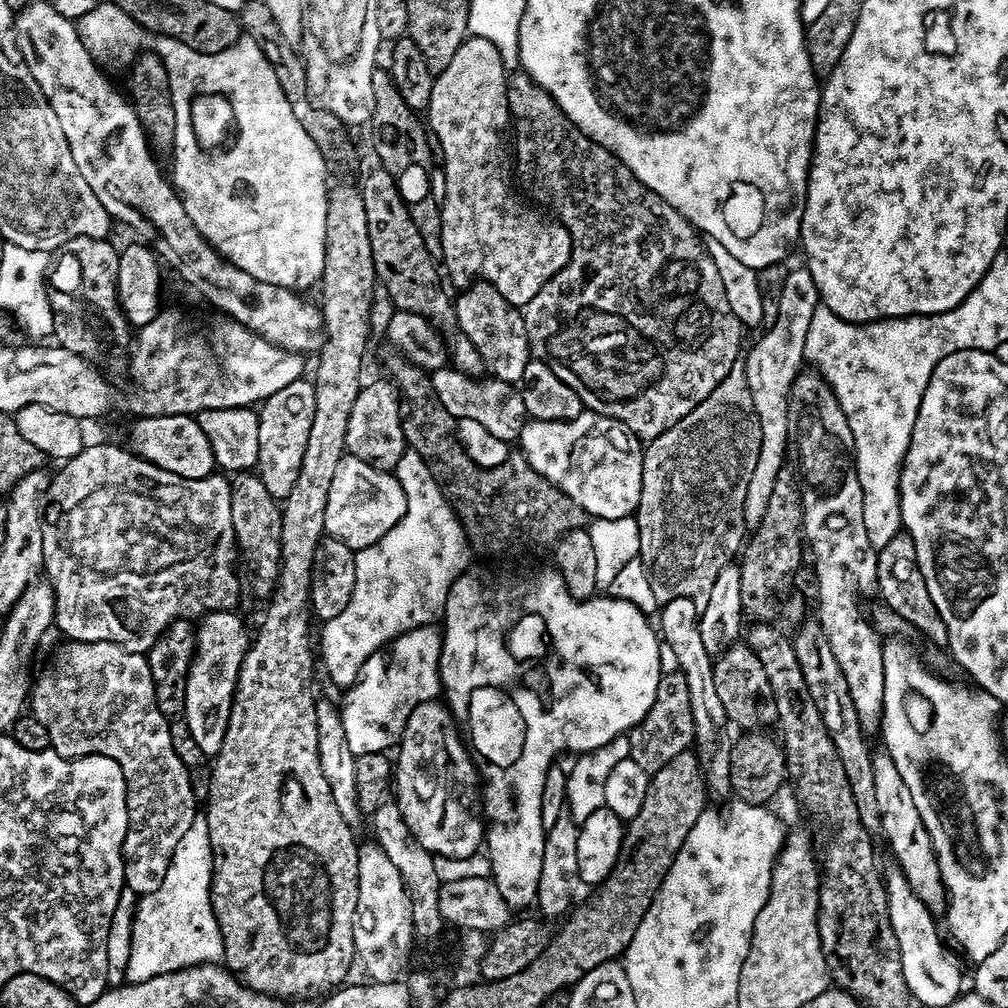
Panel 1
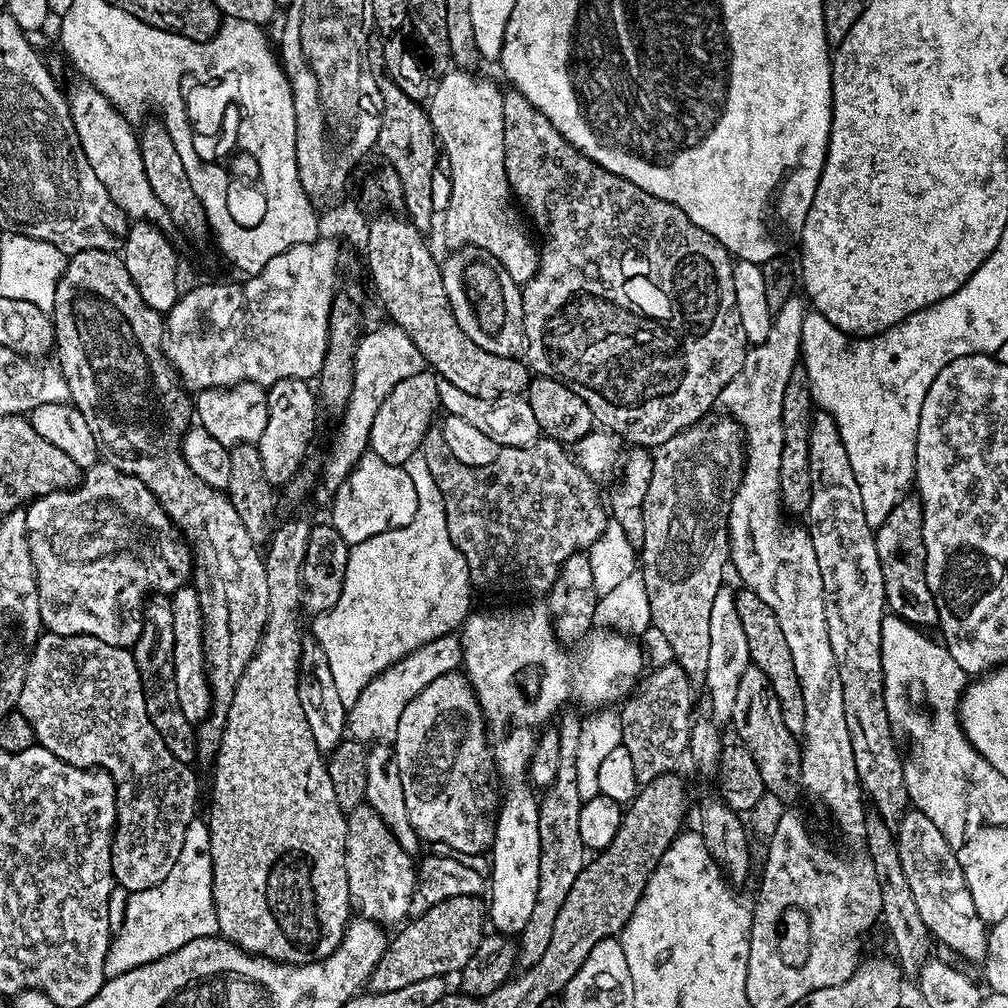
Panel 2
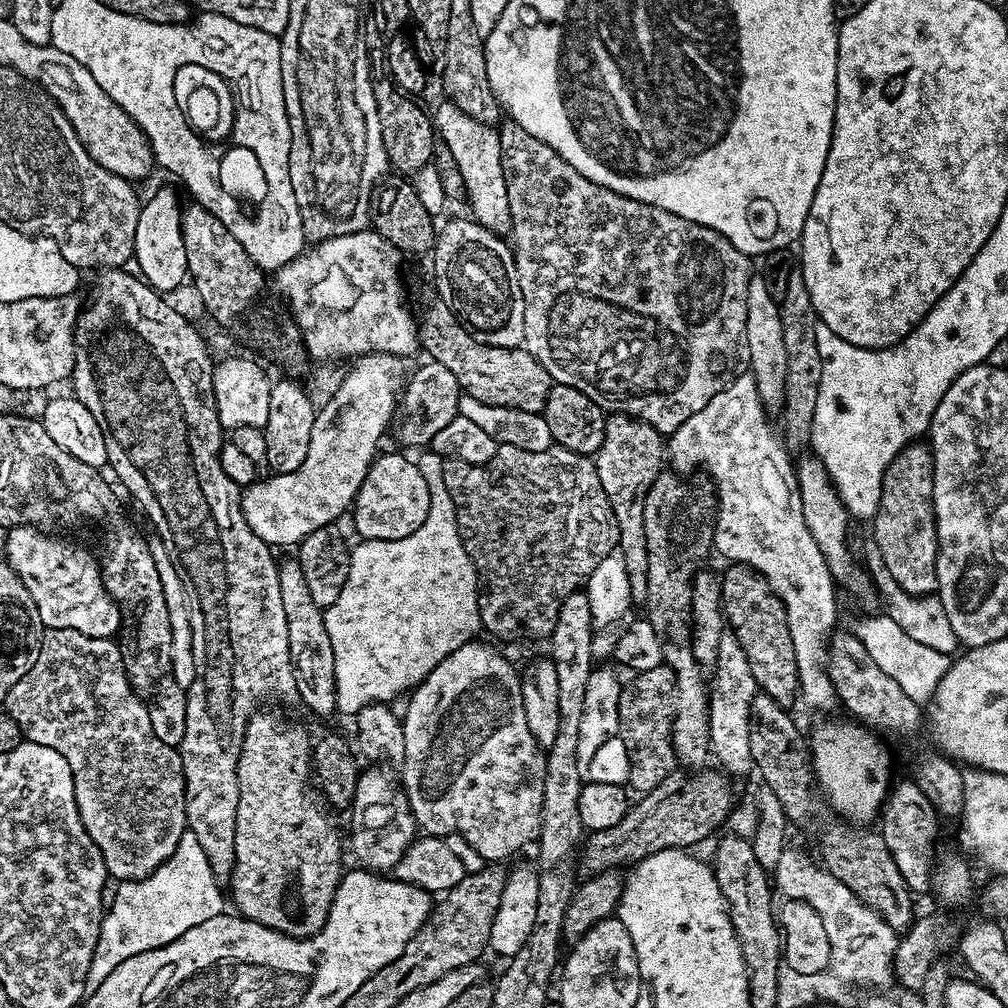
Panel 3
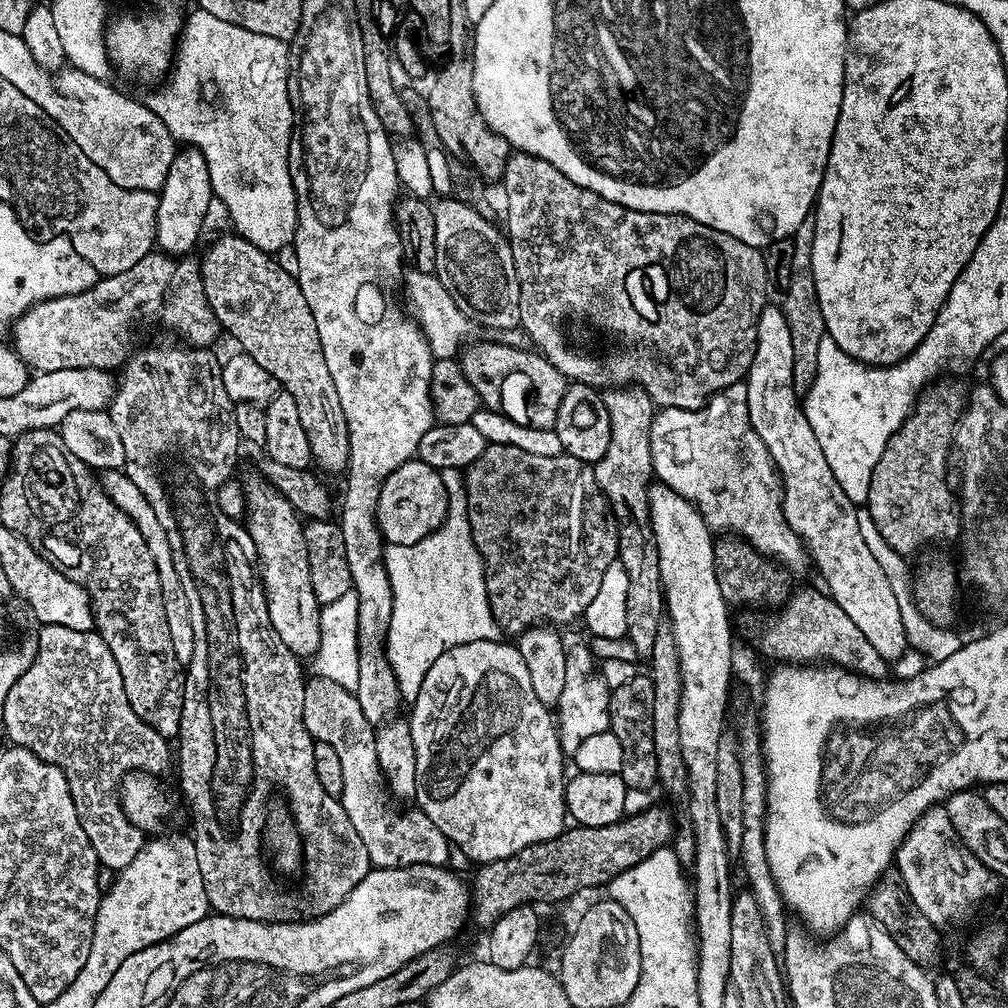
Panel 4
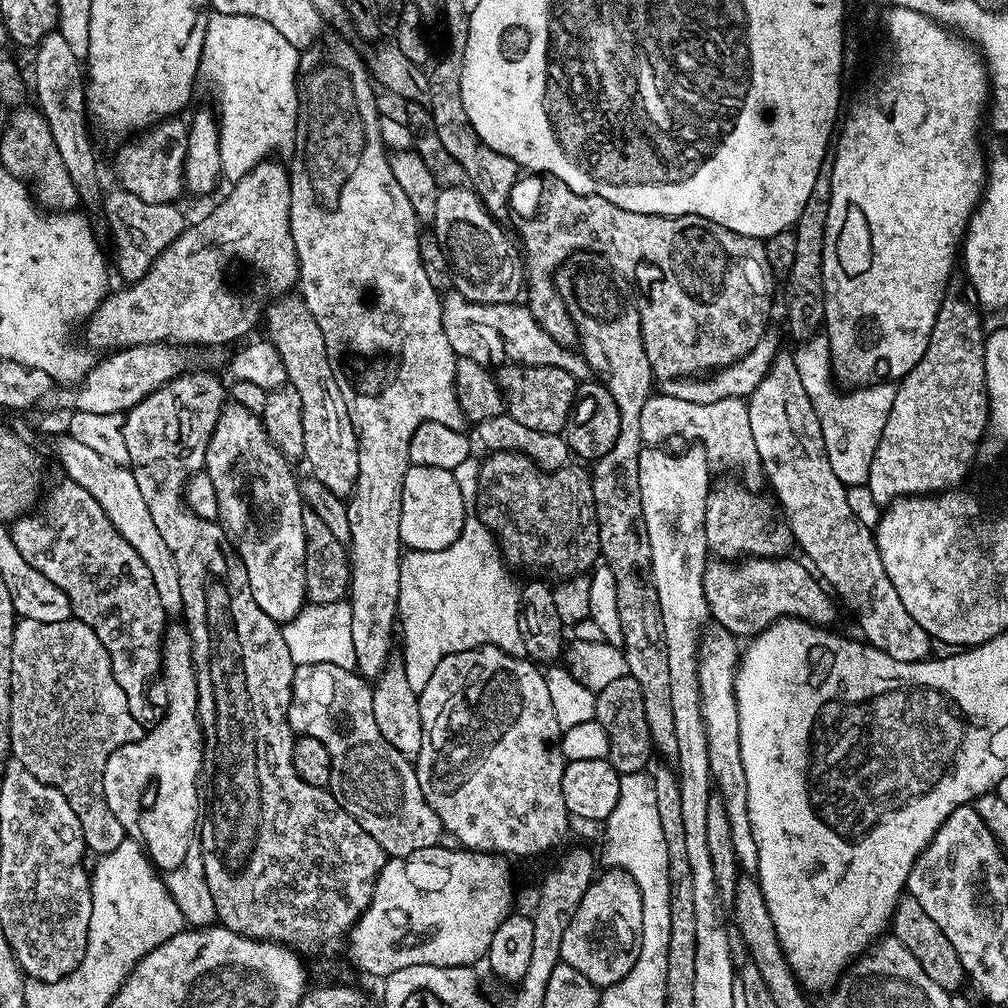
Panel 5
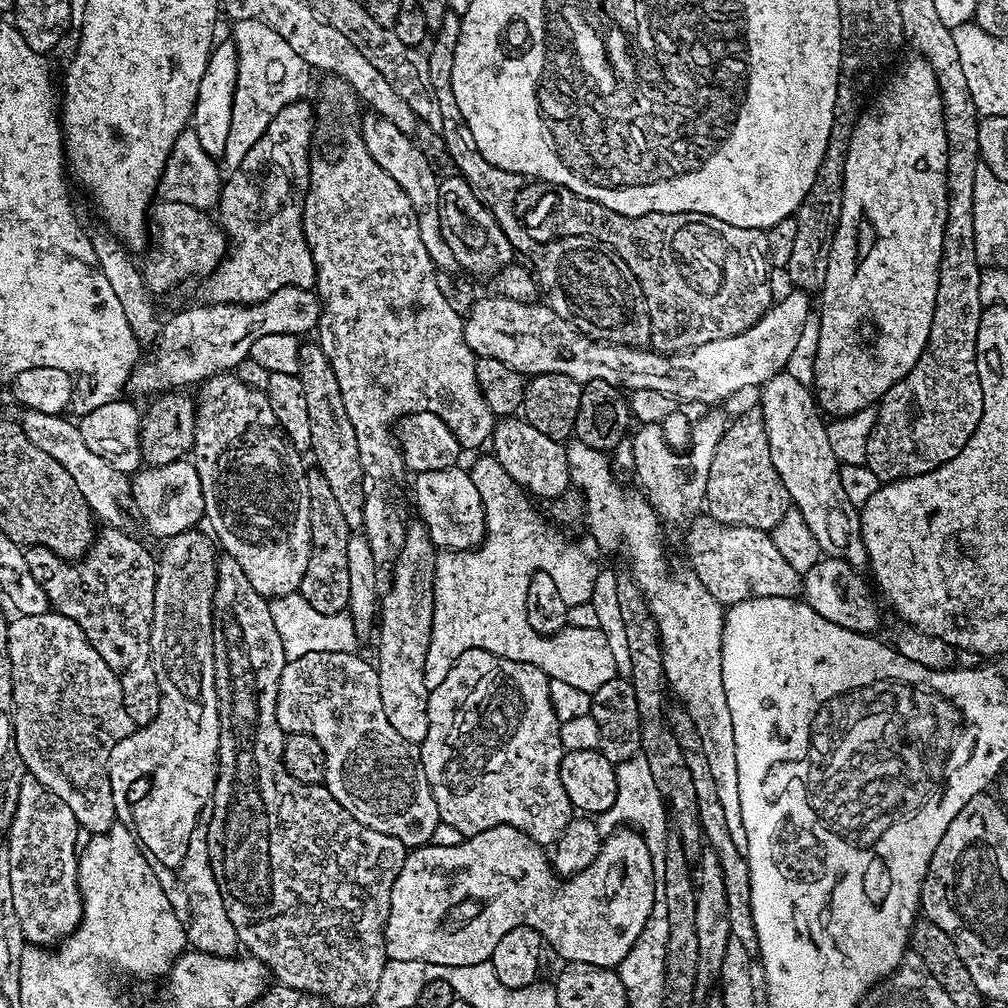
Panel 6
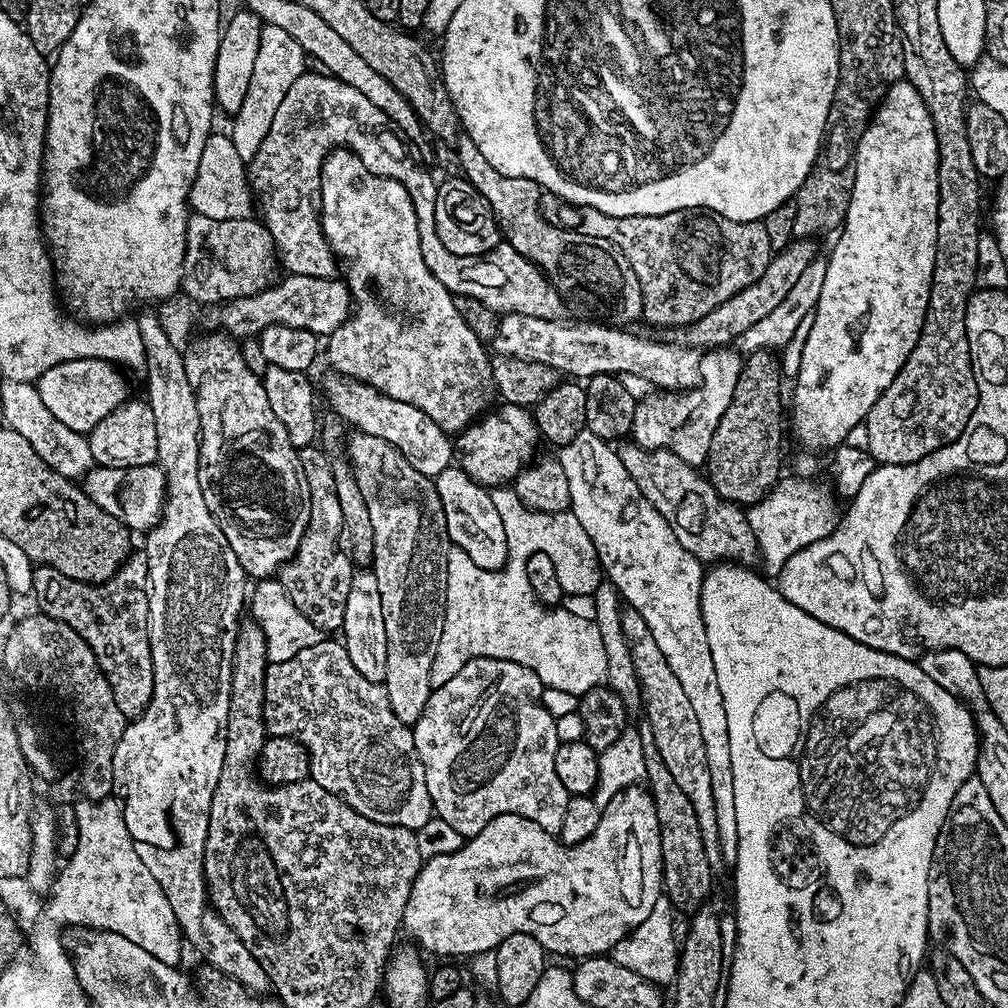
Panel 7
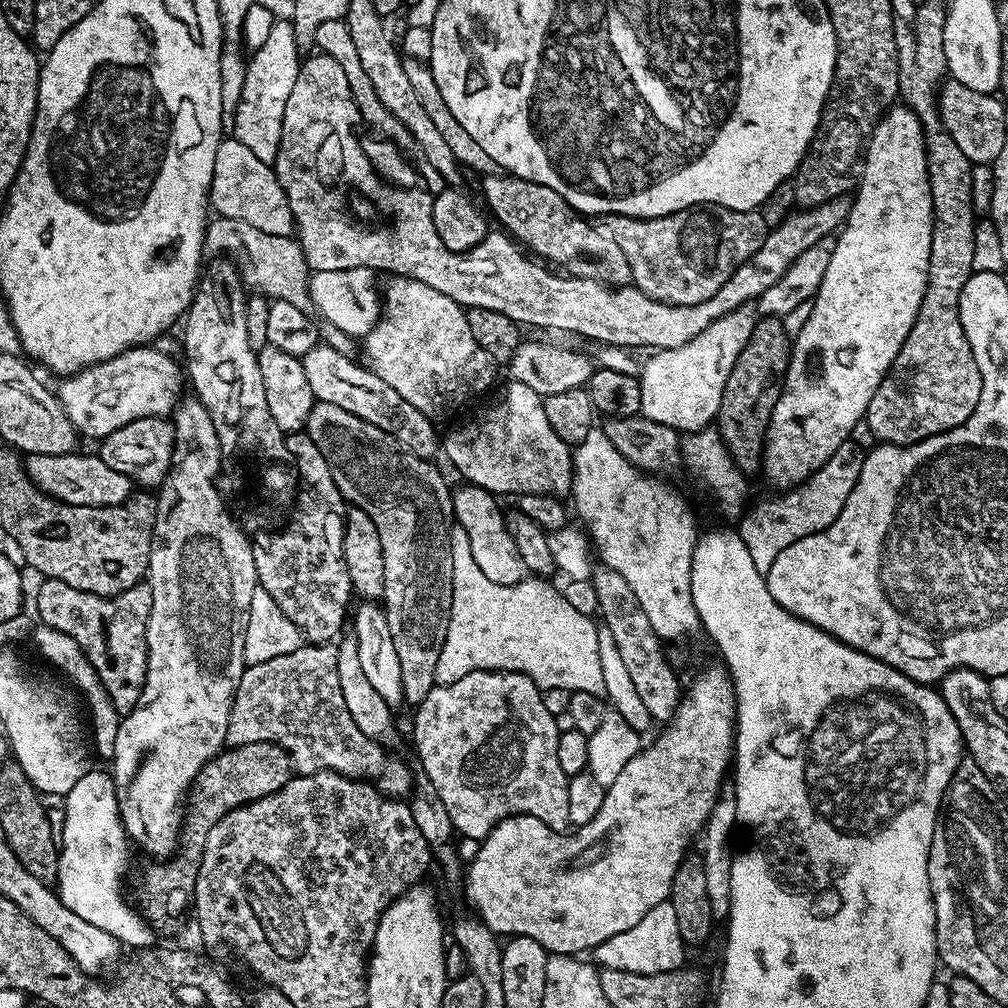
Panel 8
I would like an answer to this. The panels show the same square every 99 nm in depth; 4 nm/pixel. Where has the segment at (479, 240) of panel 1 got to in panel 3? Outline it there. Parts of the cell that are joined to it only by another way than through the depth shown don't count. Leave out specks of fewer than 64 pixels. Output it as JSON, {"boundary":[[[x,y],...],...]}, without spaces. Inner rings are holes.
{"boundary":[[[443,103],[434,111],[434,128],[460,171],[460,180],[464,183],[464,192],[468,195],[469,206],[472,207],[471,219],[486,226],[486,230],[490,230],[495,236],[507,237],[512,230],[512,219],[506,194],[506,178],[502,170],[499,131],[493,125],[475,120],[459,104]]]}

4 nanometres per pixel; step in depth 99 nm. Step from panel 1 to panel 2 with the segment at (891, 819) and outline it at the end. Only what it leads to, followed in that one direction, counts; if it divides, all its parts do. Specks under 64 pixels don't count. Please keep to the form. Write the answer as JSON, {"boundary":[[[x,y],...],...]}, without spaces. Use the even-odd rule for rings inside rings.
{"boundary":[[[908,810],[898,821],[895,838],[914,901],[932,936],[939,943],[941,940],[950,951],[968,960],[983,961],[988,955],[989,929],[974,906],[962,866],[958,866],[958,858],[954,850],[950,850],[942,830],[938,830],[938,826],[934,826],[926,814]]]}

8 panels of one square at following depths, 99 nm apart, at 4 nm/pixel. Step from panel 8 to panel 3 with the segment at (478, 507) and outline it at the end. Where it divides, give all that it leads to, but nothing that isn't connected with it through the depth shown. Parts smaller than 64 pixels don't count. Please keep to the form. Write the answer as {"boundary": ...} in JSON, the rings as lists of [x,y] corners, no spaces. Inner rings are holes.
{"boundary":[[[396,452],[377,455],[350,509],[357,537],[365,540],[406,538],[426,522],[426,514],[430,514],[430,490],[426,486],[426,478],[422,478],[419,463]]]}

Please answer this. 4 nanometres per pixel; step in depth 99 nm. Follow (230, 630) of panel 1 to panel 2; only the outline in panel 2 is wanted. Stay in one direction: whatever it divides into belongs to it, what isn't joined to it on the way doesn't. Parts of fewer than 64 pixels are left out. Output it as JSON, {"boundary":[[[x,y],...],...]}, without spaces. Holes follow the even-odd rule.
{"boundary":[[[192,586],[176,589],[170,596],[174,618],[174,686],[178,690],[178,706],[193,726],[207,721],[212,711],[212,685],[208,683],[208,669],[204,659],[205,623],[200,595]]]}

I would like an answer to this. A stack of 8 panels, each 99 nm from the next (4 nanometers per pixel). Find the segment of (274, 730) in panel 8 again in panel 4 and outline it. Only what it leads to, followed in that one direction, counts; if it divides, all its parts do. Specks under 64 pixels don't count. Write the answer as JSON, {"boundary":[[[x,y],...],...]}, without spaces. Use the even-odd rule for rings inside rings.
{"boundary":[[[316,676],[304,685],[302,714],[313,741],[321,740],[326,742],[326,746],[334,746],[342,761],[342,794],[338,799],[354,830],[358,830],[358,838],[366,842],[372,868],[405,868],[415,864],[445,867],[449,863],[450,845],[442,830],[438,830],[438,826],[434,826],[422,811],[413,810],[399,816],[388,805],[390,792],[378,762],[376,728],[366,714],[362,714],[356,693],[324,676]]]}

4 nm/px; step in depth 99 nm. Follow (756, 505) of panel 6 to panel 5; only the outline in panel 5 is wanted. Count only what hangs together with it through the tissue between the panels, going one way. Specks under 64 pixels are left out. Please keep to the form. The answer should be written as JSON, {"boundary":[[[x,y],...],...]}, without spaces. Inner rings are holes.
{"boundary":[[[743,483],[720,484],[711,489],[706,498],[706,542],[713,557],[725,562],[741,558],[770,556],[784,558],[794,548],[792,531],[784,519],[775,499],[755,496],[751,487]]]}

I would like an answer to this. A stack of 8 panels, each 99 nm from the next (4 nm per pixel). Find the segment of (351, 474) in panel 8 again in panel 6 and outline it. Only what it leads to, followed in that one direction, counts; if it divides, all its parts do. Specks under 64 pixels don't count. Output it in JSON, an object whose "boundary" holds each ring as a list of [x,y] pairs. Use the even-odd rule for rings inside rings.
{"boundary":[[[409,523],[399,556],[391,565],[392,585],[386,588],[378,604],[378,636],[380,632],[380,661],[375,661],[374,667],[378,674],[380,693],[382,694],[382,710],[386,714],[390,726],[406,738],[406,742],[417,746],[423,744],[428,729],[428,693],[430,689],[424,681],[424,666],[426,654],[430,648],[432,619],[434,618],[434,594],[432,587],[436,581],[436,561],[438,549],[433,544],[430,534],[423,523]]]}

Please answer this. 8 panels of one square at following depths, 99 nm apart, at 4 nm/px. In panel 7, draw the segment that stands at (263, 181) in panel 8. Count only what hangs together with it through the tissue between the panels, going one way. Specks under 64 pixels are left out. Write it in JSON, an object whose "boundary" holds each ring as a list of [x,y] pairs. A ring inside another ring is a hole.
{"boundary":[[[231,135],[209,136],[202,150],[202,162],[198,162],[198,174],[192,183],[188,203],[195,215],[215,220],[247,220],[253,215],[254,189],[249,183],[249,169],[238,150],[234,150]]]}

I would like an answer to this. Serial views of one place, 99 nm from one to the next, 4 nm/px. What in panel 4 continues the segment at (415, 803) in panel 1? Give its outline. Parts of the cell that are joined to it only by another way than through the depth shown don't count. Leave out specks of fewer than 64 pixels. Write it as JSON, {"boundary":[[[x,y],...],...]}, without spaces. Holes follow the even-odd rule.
{"boundary":[[[479,640],[478,642],[470,642],[462,646],[454,646],[450,650],[446,650],[446,654],[442,654],[438,658],[434,658],[434,662],[430,666],[430,670],[426,670],[426,678],[422,678],[422,690],[418,694],[416,700],[411,701],[412,716],[410,715],[410,723],[412,725],[412,737],[414,738],[414,754],[416,755],[416,794],[415,803],[418,802],[419,811],[426,814],[426,818],[430,818],[430,822],[434,822],[434,826],[438,826],[438,830],[442,830],[442,834],[448,839],[449,845],[460,847],[460,852],[470,859],[476,860],[477,865],[489,864],[495,860],[505,860],[510,858],[510,854],[518,854],[518,850],[526,850],[526,846],[534,846],[538,842],[546,842],[550,838],[559,836],[566,827],[566,809],[564,807],[564,785],[566,783],[566,771],[564,772],[564,762],[566,755],[560,748],[559,734],[557,732],[557,721],[554,719],[553,713],[550,711],[549,705],[538,702],[538,694],[534,694],[534,686],[530,686],[530,674],[526,671],[526,662],[522,662],[522,654],[519,647],[515,643],[504,644],[500,640]]]}

